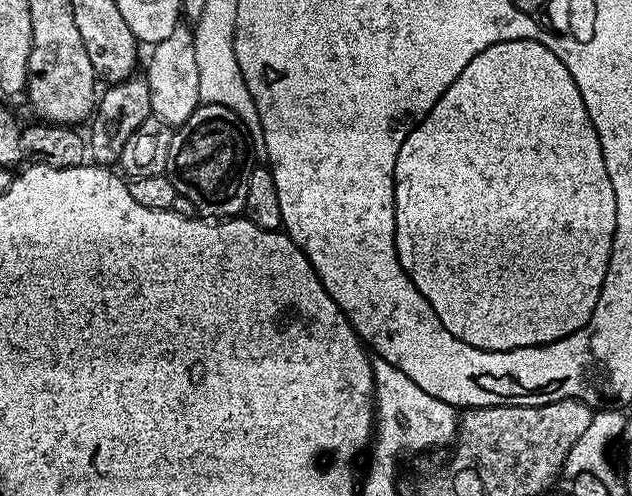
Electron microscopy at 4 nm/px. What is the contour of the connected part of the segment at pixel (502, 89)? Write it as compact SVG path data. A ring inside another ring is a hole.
M515 39L482 49L482 53L478 53L462 73L458 73L454 85L438 97L434 109L430 109L424 120L408 134L406 141L402 141L394 177L398 261L418 293L430 301L438 321L442 321L458 341L466 341L466 345L474 349L487 351L526 349L570 337L570 333L588 324L606 281L616 236L614 185L610 185L610 173L606 173L606 157L602 157L598 133L590 121L590 113L586 113L586 101L582 101L582 93L578 93L578 85L574 77L570 77L570 69L566 69L566 65L562 65L546 45L533 39Z

